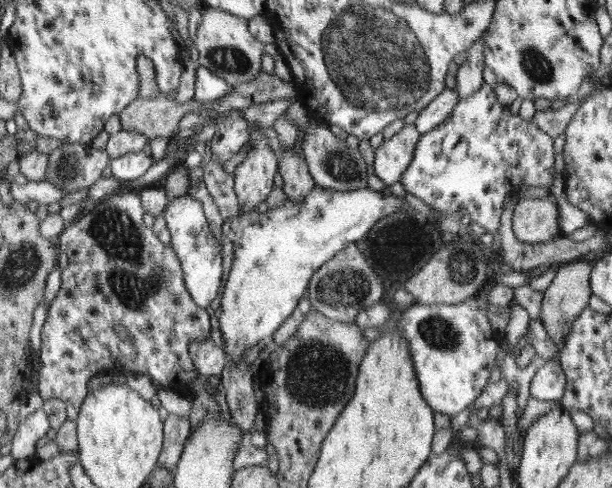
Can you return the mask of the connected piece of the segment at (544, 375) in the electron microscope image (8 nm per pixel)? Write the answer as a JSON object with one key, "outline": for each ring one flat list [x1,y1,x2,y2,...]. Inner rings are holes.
{"outline":[[557,361,552,366,541,365,530,383,530,396,539,400,559,401,566,389,566,373]]}

